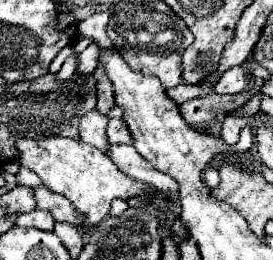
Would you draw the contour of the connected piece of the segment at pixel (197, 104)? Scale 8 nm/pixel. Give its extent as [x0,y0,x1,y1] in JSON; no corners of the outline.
[181,89,255,129]

